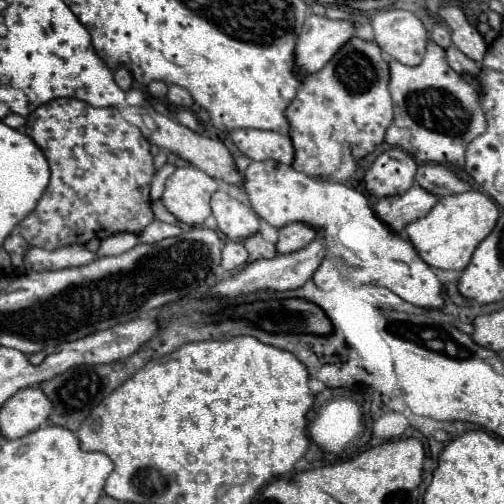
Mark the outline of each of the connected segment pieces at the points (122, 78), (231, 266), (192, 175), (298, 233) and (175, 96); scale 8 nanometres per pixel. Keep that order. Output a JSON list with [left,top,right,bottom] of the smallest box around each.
[[114,67,134,89],[222,241,248,271],[162,167,218,225],[276,223,316,253],[166,85,194,109]]

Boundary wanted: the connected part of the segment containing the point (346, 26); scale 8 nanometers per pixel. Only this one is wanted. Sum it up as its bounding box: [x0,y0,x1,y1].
[296,15,356,75]

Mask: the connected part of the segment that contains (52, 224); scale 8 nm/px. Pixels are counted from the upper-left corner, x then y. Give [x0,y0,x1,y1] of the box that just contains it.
[20,99,156,249]

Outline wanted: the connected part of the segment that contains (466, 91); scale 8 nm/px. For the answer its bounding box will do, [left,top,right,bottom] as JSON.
[384,41,486,169]

